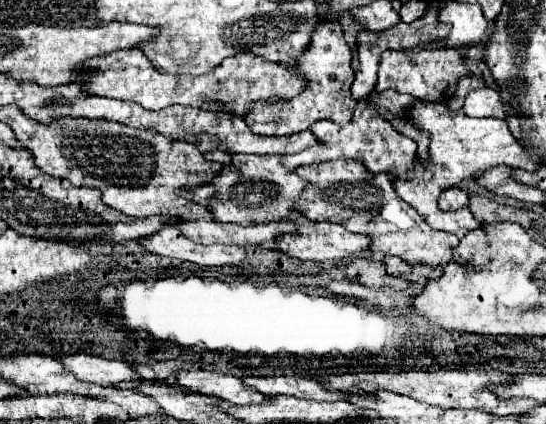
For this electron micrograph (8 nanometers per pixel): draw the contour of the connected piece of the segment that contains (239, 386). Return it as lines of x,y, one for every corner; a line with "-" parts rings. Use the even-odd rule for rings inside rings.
178,370
176,384
200,394
228,400
232,404
258,404
258,400
266,400
266,396
254,388
244,388
240,378
206,370

